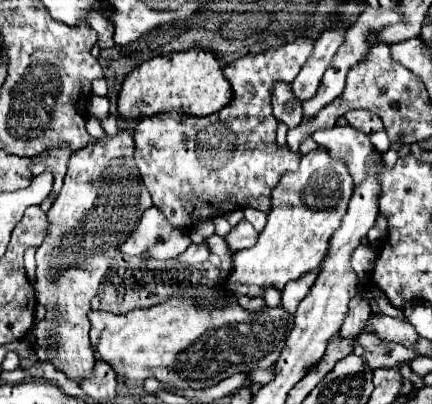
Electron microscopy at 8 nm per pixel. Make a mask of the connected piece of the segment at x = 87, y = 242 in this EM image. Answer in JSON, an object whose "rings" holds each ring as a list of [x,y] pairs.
{"rings":[[[120,129],[117,137],[105,135],[97,143],[71,153],[65,183],[47,211],[47,235],[37,249],[35,291],[37,301],[47,309],[45,319],[33,325],[37,363],[53,363],[75,383],[91,377],[95,367],[87,319],[91,299],[99,293],[119,245],[137,229],[143,211],[153,205],[147,189],[138,183],[141,178],[134,151],[129,129]]]}

